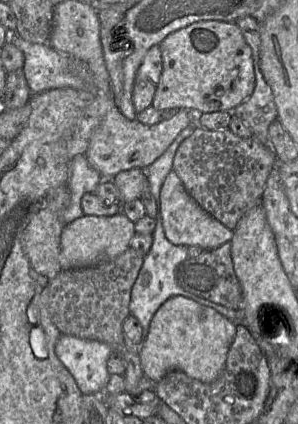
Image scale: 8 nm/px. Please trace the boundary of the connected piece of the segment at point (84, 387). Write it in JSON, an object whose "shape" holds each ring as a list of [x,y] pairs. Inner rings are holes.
{"shape":[[[64,334],[55,346],[58,359],[74,377],[83,395],[105,392],[110,377],[107,362],[113,352],[107,343]]]}

